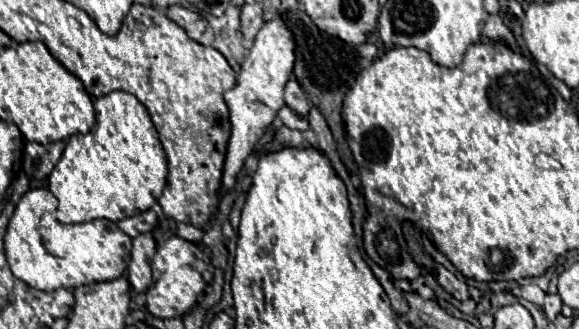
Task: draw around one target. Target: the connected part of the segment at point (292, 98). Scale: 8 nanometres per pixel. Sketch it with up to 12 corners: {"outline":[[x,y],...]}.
{"outline":[[295,78],[285,84],[285,104],[307,116],[309,102]]}

